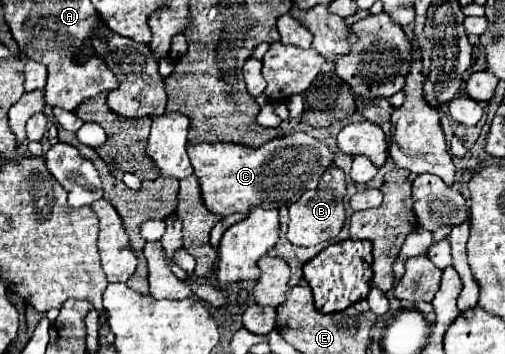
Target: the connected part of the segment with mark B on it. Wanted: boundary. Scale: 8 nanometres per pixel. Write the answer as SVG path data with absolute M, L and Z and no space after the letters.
M330 166L322 178L316 190L308 190L302 194L302 198L292 204L290 210L290 222L288 222L288 232L286 238L294 246L316 246L320 242L332 240L338 236L338 232L344 226L344 194L346 194L346 182L344 182L344 172L340 168Z

